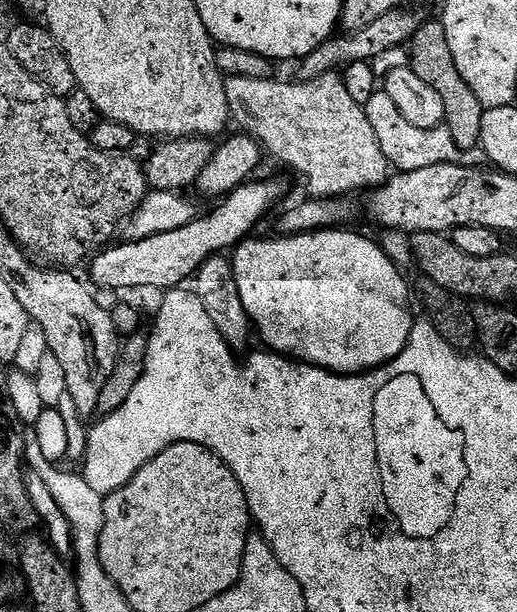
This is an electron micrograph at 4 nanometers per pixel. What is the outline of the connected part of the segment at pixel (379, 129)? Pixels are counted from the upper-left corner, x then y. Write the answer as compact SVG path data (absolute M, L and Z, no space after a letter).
M378 90L363 107L367 122L371 122L371 130L375 130L375 138L379 138L379 146L383 146L383 154L397 172L414 172L443 164L462 164L466 168L482 168L489 164L485 150L478 146L464 153L444 126L431 130L412 126L383 90Z

